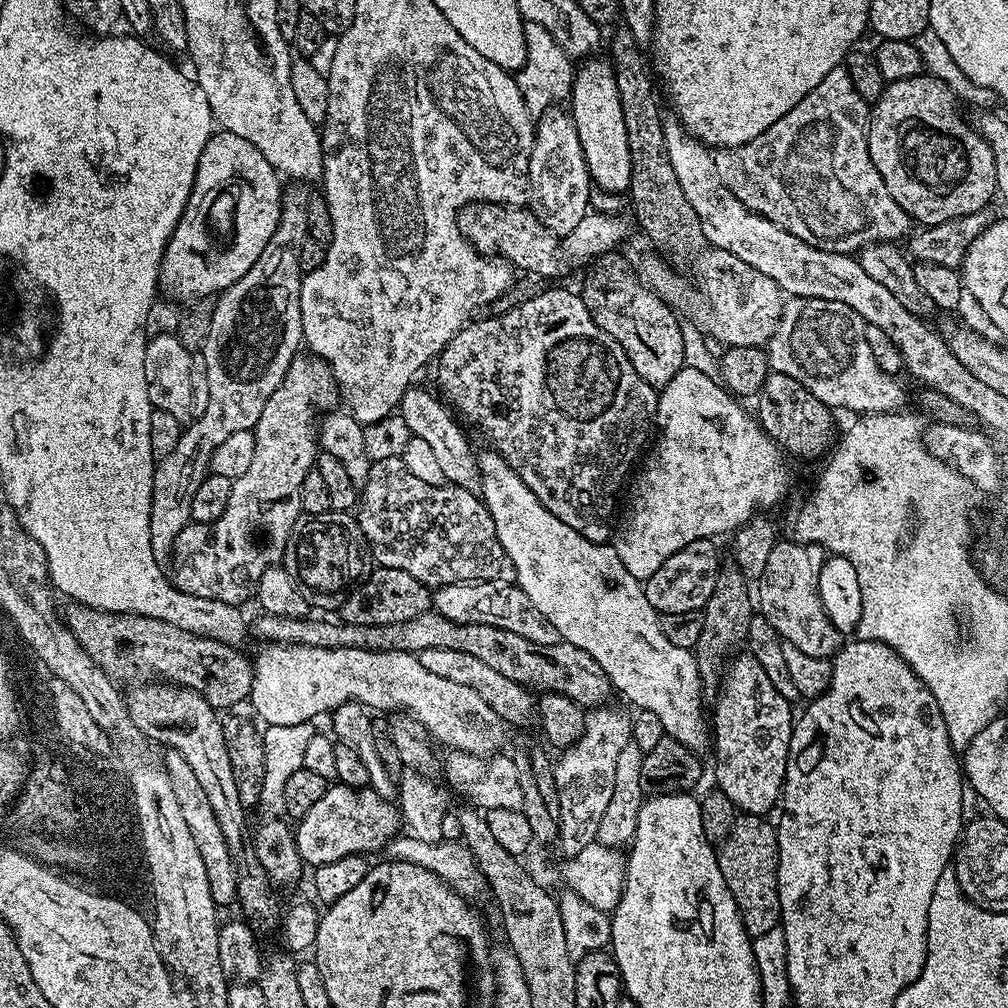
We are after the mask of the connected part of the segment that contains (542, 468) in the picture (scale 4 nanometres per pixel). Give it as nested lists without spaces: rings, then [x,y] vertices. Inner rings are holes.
[[[548,288],[545,292],[540,292],[537,296],[522,301],[521,304],[520,301],[513,303],[511,308],[501,311],[499,314],[501,316],[492,316],[489,320],[477,319],[475,322],[465,324],[440,353],[435,368],[437,367],[436,376],[440,379],[440,388],[444,391],[443,399],[461,417],[464,415],[470,423],[477,424],[484,431],[485,438],[492,443],[489,445],[500,453],[502,459],[522,478],[522,482],[526,482],[526,486],[530,486],[530,490],[534,490],[538,502],[542,502],[542,506],[546,506],[546,510],[550,510],[550,514],[562,518],[562,522],[566,522],[566,526],[578,530],[578,534],[582,534],[582,538],[593,540],[595,544],[605,543],[610,536],[610,525],[613,523],[612,507],[616,504],[620,483],[624,479],[626,479],[625,481],[629,479],[630,473],[633,471],[632,463],[636,459],[638,459],[637,461],[641,459],[642,453],[653,435],[658,399],[657,389],[651,388],[637,374],[634,366],[630,366],[630,358],[626,358],[622,346],[618,346],[618,342],[614,342],[614,338],[610,338],[610,334],[606,334],[606,330],[602,330],[598,326],[598,322],[594,322],[590,310],[584,308],[584,299],[575,291],[571,292],[568,288]],[[579,368],[580,376],[575,376],[575,372]]]

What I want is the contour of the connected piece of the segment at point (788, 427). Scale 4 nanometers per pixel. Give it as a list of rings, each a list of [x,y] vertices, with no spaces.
[[[769,371],[767,380],[762,382],[760,391],[754,397],[754,403],[754,416],[760,427],[789,457],[801,456],[808,460],[827,446],[832,436],[833,409],[818,402],[818,398],[814,398],[802,382],[781,372]]]

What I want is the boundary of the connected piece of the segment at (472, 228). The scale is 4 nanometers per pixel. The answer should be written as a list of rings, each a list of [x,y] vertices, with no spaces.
[[[473,202],[465,204],[456,213],[456,221],[460,233],[481,254],[498,256],[519,271],[521,268],[524,272],[537,272],[540,276],[548,276],[556,268],[558,237],[527,207]]]

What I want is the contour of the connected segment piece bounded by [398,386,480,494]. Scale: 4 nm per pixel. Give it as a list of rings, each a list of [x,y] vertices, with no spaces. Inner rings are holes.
[[[413,386],[406,390],[406,394],[402,394],[398,414],[406,422],[406,426],[410,426],[413,436],[427,441],[434,450],[438,467],[449,485],[465,488],[475,494],[479,493],[480,466],[477,457],[468,453],[468,442],[459,426],[456,425],[457,417],[453,415],[449,405],[443,399],[435,400],[426,389]]]

